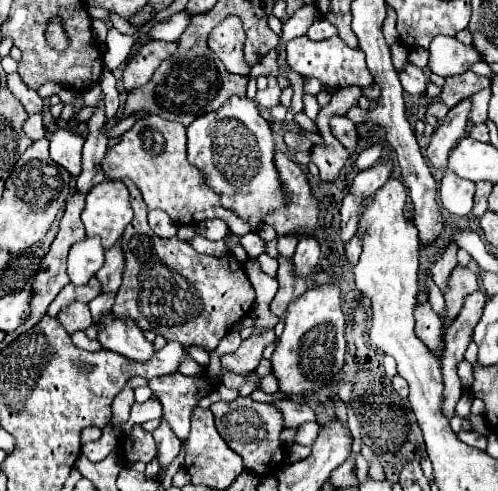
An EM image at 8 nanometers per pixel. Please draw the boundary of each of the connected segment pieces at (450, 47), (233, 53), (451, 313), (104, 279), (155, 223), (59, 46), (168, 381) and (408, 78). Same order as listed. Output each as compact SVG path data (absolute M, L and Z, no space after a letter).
M436 36L430 44L430 70L438 76L456 76L470 70L474 62L480 62L480 54L474 46L466 46L450 36Z
M230 15L216 26L216 30L210 32L208 46L222 58L230 74L250 78L250 66L244 62L244 40L246 32L242 29L242 22L237 16Z
M456 266L450 280L448 280L448 292L444 296L446 300L446 310L444 310L444 328L448 322L454 322L456 316L460 314L462 306L464 306L464 298L472 292L476 292L480 286L478 286L478 280L476 280L476 274L472 274L468 268L462 268L462 266Z
M114 244L106 250L106 262L96 272L96 278L102 282L104 292L116 292L122 284L122 270L124 270L124 252L120 244Z
M150 210L148 212L148 224L154 230L154 234L160 236L160 238L172 238L178 232L178 224L174 224L168 218L168 214L164 214L160 210Z
M52 20L48 24L48 42L56 48L56 50L64 50L64 46L68 46L68 38L64 34L64 28L60 26L58 20Z
M174 372L150 380L150 388L162 402L164 420L168 420L174 434L184 440L188 436L192 406L208 396L216 388L216 384L208 374L184 376L180 372Z
M406 64L406 70L400 72L400 82L402 82L402 88L404 92L408 94L424 94L426 90L426 76L420 68L412 66L412 64Z

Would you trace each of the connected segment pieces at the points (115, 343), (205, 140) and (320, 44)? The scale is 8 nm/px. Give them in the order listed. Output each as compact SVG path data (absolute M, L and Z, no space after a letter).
M112 312L100 316L98 320L98 342L102 348L118 352L136 362L144 362L154 354L152 342L144 338L136 322L126 316L114 316Z
M232 96L224 102L224 106L220 106L220 110L208 112L188 126L188 160L204 172L212 190L220 194L222 204L248 220L254 232L268 210L284 204L284 190L280 188L276 168L272 166L274 148L276 144L270 124L246 96Z
M336 35L321 41L312 41L308 36L298 36L288 42L288 64L294 72L302 76L314 76L324 86L330 86L332 90L348 88L348 86L368 86L372 84L372 74L366 68L364 52L352 50Z

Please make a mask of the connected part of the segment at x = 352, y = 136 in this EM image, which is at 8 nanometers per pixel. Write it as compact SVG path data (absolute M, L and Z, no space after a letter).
M332 116L330 120L330 130L332 134L350 150L354 152L358 146L358 136L356 136L356 126L350 122L346 116Z

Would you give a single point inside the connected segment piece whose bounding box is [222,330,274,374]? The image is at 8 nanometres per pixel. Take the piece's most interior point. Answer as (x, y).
(246, 358)

